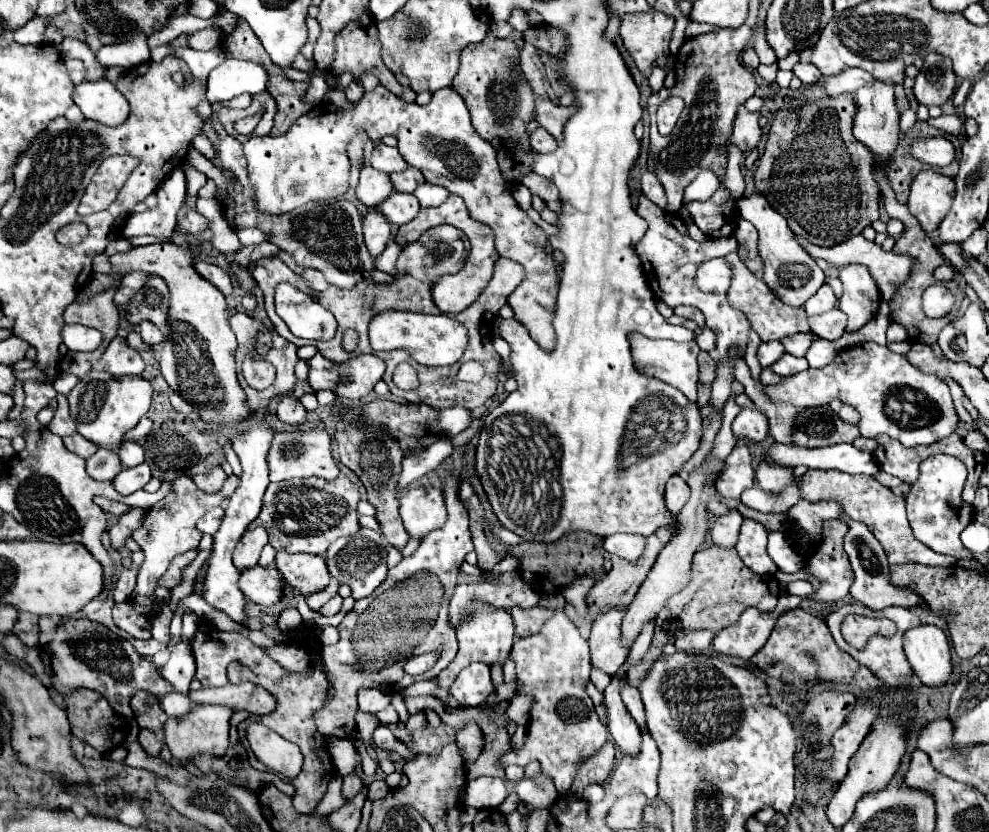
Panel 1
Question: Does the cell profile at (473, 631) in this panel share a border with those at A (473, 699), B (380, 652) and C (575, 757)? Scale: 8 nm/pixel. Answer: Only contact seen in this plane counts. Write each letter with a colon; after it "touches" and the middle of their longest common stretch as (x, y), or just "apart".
A: touches (466, 666)
B: touches (456, 652)
C: touches (512, 646)

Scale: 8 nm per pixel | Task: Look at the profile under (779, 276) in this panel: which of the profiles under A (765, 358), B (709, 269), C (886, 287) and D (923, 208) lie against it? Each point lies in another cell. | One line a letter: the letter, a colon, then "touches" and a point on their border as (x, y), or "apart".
A: apart
B: apart
C: touches (807, 252)
D: apart

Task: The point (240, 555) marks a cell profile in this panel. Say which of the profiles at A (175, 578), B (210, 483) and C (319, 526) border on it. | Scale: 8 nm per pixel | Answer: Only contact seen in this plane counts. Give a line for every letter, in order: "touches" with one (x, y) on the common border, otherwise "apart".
A: apart
B: apart
C: touches (264, 529)

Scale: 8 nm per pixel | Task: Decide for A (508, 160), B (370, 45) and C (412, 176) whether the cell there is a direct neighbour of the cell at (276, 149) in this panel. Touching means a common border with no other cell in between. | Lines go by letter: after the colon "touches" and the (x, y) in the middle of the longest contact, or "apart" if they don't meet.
A: touches (481, 135)
B: touches (396, 95)
C: touches (418, 169)

